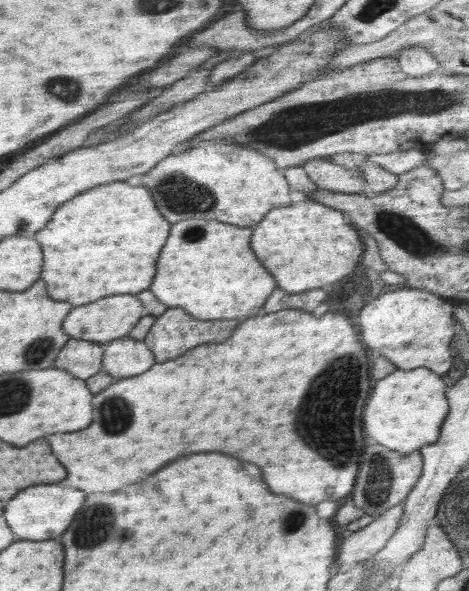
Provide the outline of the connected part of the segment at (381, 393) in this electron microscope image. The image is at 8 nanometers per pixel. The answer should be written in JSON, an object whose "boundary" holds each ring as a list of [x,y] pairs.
{"boundary":[[[419,367],[410,371],[397,369],[385,379],[375,383],[375,391],[367,399],[363,421],[365,433],[375,439],[381,446],[406,454],[435,443],[439,437],[441,426],[449,411],[445,391],[450,382],[446,377],[435,374],[427,367]]]}

